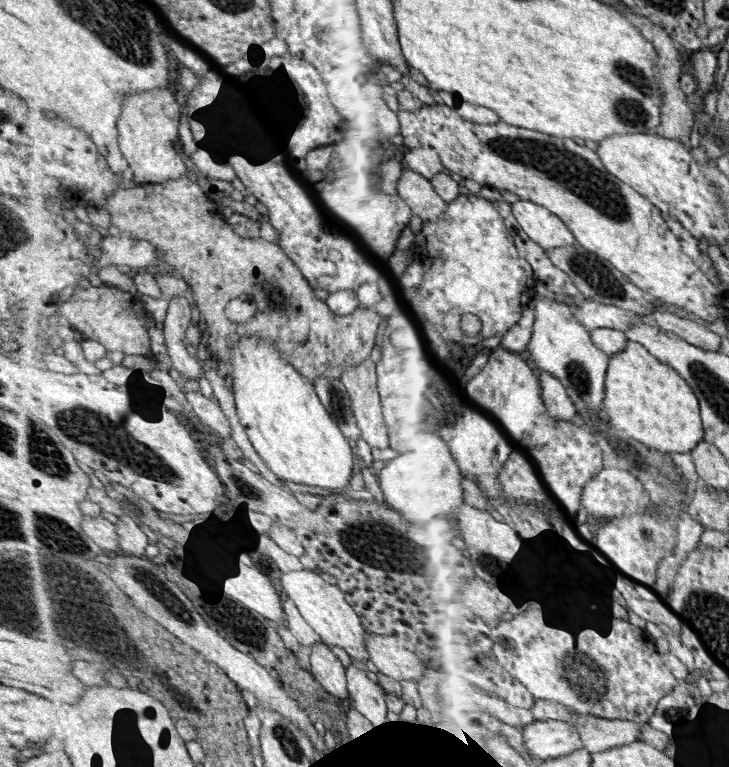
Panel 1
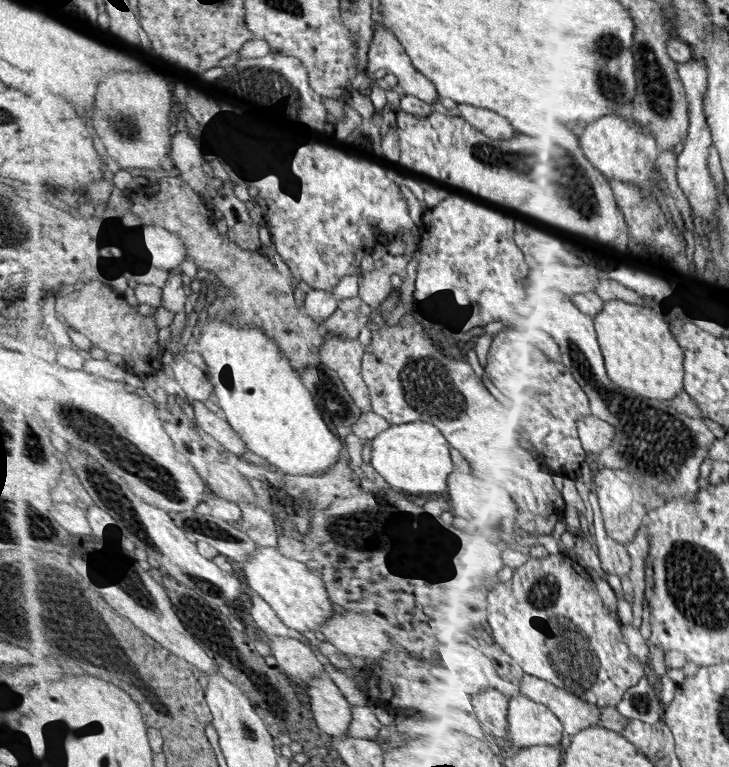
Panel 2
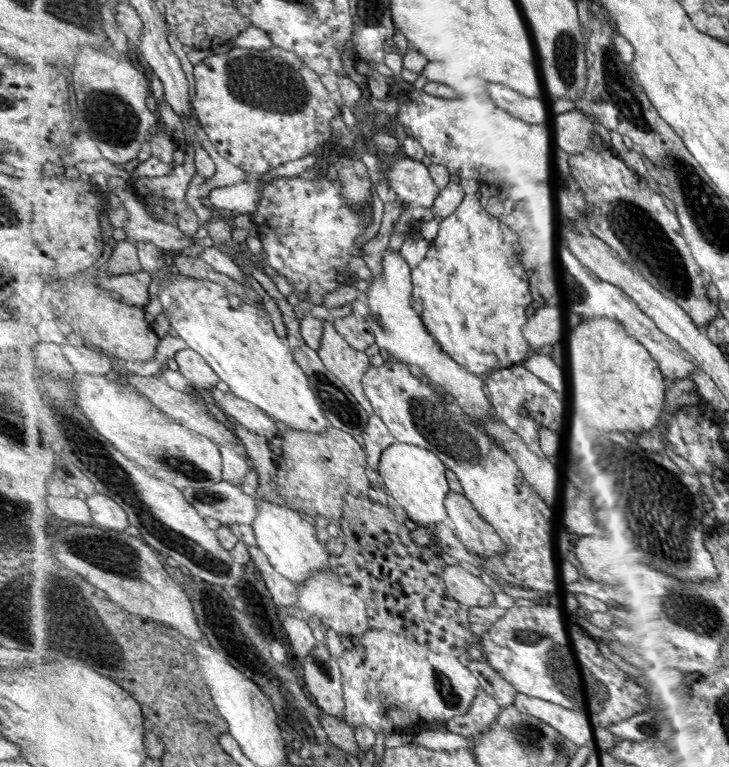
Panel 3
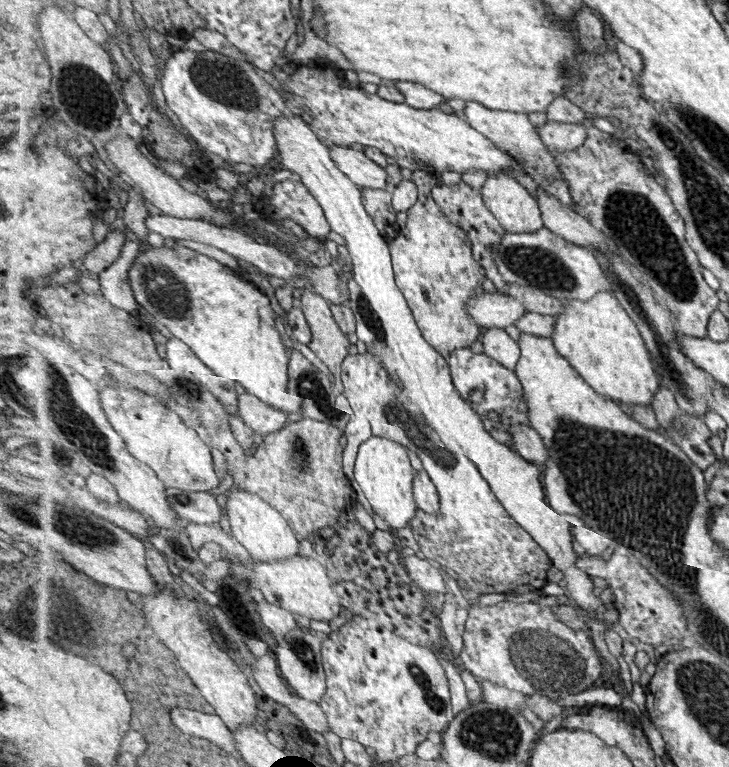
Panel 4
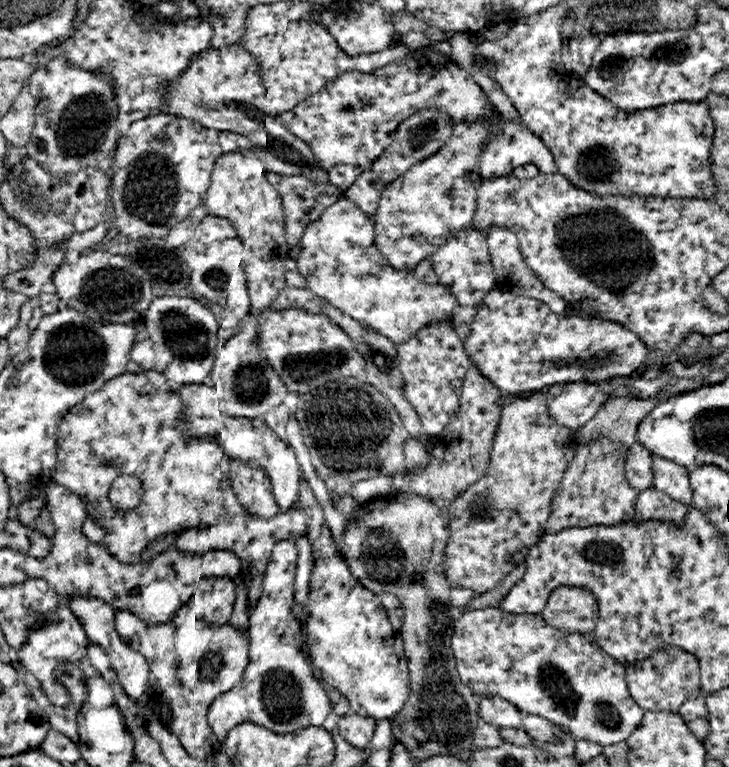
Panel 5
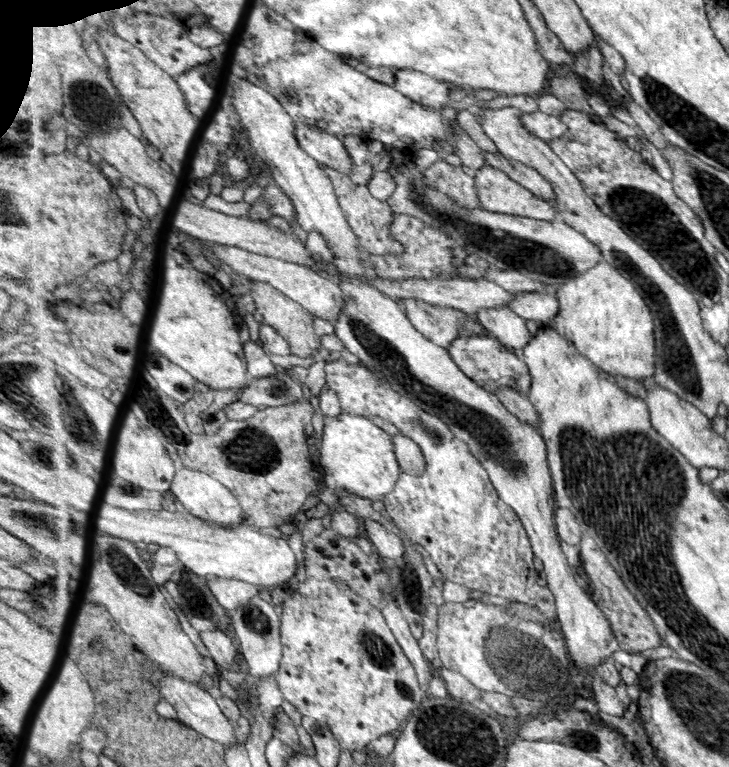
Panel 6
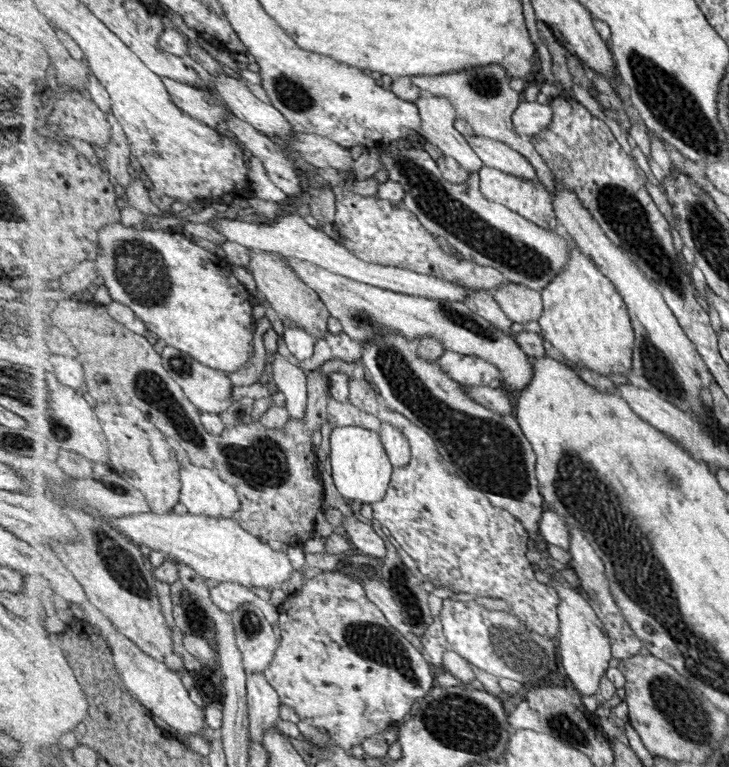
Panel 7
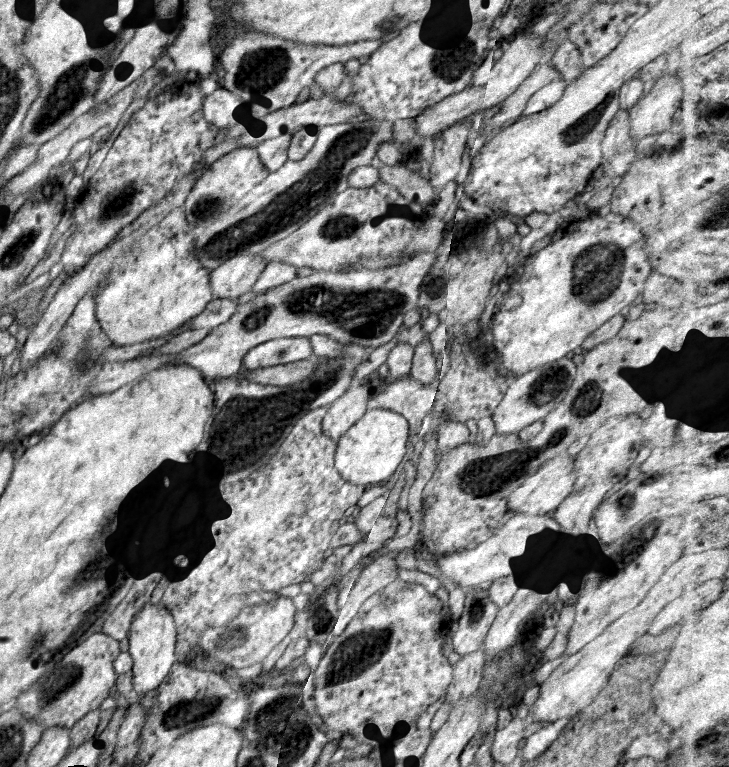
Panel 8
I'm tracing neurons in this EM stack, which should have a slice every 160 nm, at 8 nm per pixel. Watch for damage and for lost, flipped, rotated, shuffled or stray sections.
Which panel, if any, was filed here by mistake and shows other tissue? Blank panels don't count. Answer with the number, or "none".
5

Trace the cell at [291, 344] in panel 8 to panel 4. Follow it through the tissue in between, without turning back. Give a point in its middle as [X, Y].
[502, 392]

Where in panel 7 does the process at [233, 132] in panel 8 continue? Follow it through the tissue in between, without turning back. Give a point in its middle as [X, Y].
[531, 119]

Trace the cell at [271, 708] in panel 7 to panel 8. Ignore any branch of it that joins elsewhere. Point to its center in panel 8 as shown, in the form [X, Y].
[465, 676]

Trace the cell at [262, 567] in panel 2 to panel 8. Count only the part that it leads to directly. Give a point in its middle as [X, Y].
[541, 491]

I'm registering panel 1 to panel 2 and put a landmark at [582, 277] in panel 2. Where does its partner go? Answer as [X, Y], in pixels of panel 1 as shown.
[585, 308]

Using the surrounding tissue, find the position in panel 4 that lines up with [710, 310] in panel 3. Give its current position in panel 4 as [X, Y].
[713, 302]

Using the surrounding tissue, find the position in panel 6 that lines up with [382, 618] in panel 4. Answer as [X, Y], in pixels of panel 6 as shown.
[358, 600]

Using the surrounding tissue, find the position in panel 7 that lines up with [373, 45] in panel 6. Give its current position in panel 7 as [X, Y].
[397, 61]

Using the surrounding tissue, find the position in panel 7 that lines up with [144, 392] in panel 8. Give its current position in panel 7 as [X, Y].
[586, 406]

